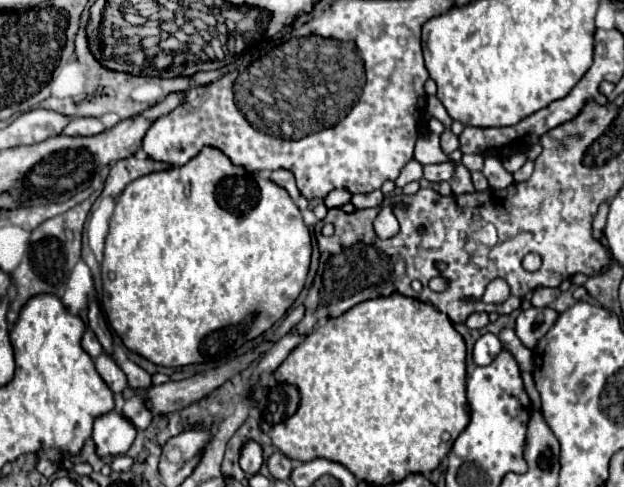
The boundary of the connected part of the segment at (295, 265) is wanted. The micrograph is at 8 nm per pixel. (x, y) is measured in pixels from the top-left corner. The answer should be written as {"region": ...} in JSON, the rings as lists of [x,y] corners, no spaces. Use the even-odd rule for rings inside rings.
{"region":[[[203,149],[197,157],[193,157],[183,167],[143,175],[131,181],[125,187],[125,191],[117,197],[115,213],[109,223],[109,235],[105,239],[105,259],[101,263],[103,309],[113,331],[121,337],[123,345],[129,351],[149,359],[155,365],[163,365],[163,367],[185,367],[185,365],[201,365],[201,363],[219,365],[219,363],[229,361],[247,341],[261,337],[279,319],[283,319],[283,315],[295,303],[295,299],[299,297],[305,285],[307,271],[309,271],[309,259],[311,259],[311,233],[305,227],[301,213],[297,205],[291,201],[291,197],[287,195],[287,191],[279,189],[279,185],[275,185],[267,177],[257,177],[257,175],[247,173],[243,167],[231,165],[231,161],[223,157],[223,153],[219,153],[219,149]],[[187,183],[191,183],[189,197],[185,197],[183,193]]]}

